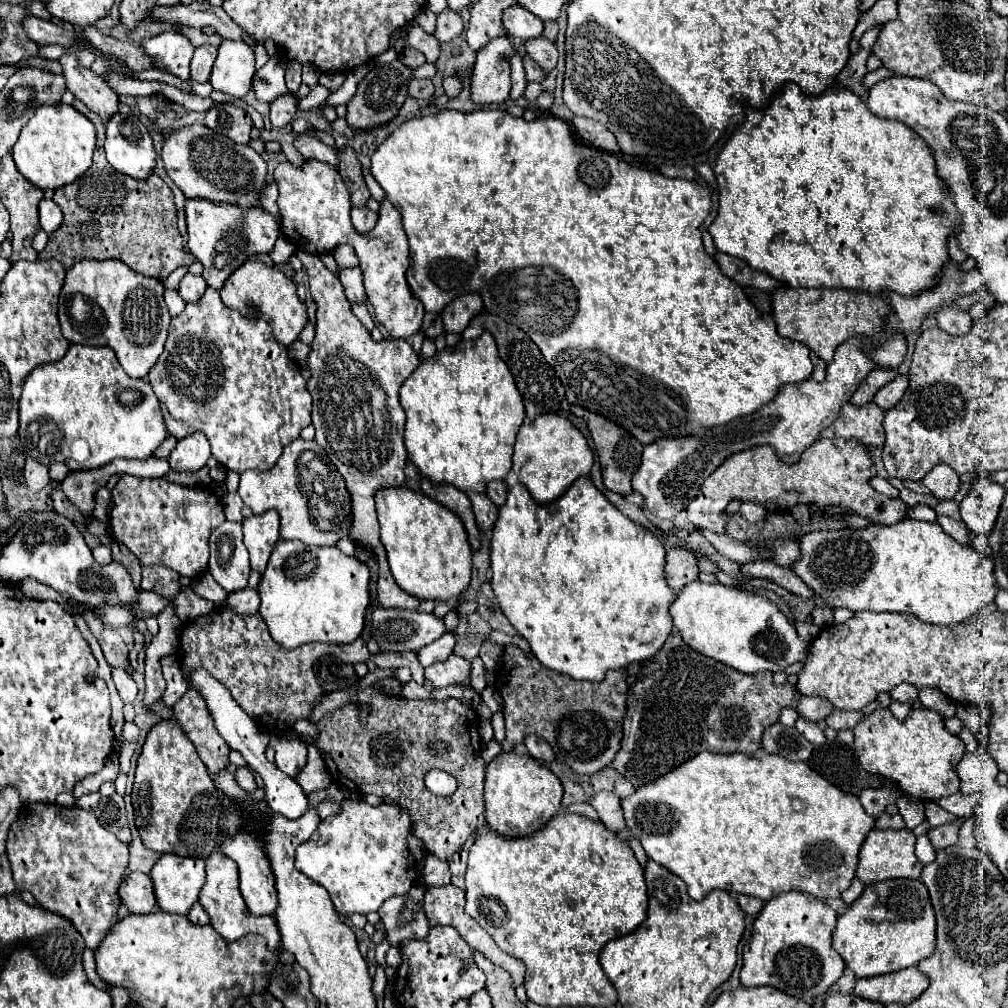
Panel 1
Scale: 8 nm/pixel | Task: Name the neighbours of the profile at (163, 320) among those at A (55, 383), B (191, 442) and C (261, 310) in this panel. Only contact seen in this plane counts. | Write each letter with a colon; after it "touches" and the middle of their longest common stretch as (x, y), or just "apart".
A: touches (115, 357)
B: apart
C: apart

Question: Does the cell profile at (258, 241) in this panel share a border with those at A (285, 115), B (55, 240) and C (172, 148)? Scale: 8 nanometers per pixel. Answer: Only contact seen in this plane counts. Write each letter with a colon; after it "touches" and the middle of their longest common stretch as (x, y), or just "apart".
A: apart
B: touches (190, 252)
C: touches (224, 202)

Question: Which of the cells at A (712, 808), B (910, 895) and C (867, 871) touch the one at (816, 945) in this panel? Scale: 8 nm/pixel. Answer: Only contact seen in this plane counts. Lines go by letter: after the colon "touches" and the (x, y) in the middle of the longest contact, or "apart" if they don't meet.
A: touches (799, 891)
B: touches (833, 947)
C: apart

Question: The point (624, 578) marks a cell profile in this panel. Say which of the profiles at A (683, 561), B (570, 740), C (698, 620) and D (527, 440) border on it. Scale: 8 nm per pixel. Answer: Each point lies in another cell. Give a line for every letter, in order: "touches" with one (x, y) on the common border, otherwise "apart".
A: touches (664, 573)
B: touches (569, 675)
C: touches (669, 611)
D: touches (552, 499)

